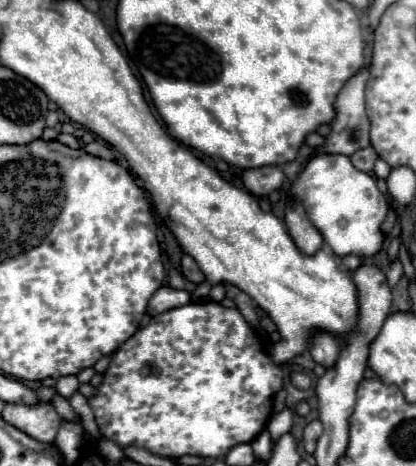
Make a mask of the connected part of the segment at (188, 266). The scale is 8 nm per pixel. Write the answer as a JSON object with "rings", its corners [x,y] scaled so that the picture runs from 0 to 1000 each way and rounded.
{"rings":[[[440,549],[435,554],[435,584],[440,584],[440,592],[450,597],[450,592],[488,592],[488,584],[478,579],[478,571],[474,571],[474,562],[459,554],[459,549]]]}

